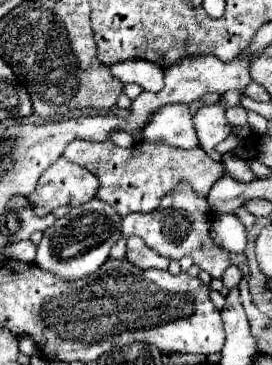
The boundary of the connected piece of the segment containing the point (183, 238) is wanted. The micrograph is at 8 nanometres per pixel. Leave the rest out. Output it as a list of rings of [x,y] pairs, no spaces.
[[[180,182],[162,198],[160,208],[156,208],[154,212],[124,216],[120,232],[124,238],[140,236],[152,250],[166,258],[180,260],[182,256],[192,256],[194,264],[206,270],[212,278],[220,278],[224,270],[230,266],[230,258],[228,252],[224,248],[218,248],[210,238],[212,218],[214,214],[208,206],[206,196],[196,194],[188,182]]]

